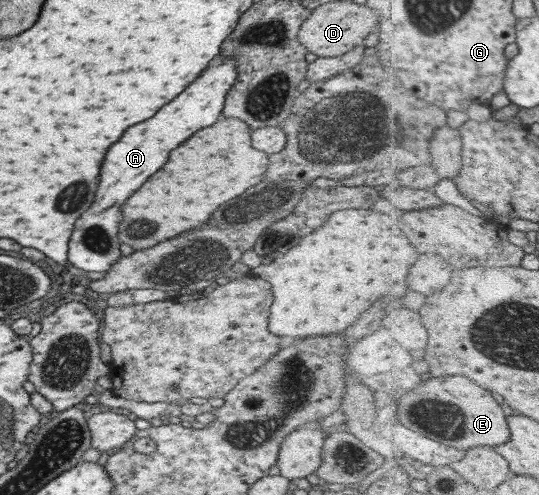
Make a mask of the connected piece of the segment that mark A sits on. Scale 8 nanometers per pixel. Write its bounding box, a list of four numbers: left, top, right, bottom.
[66,60,237,273]

